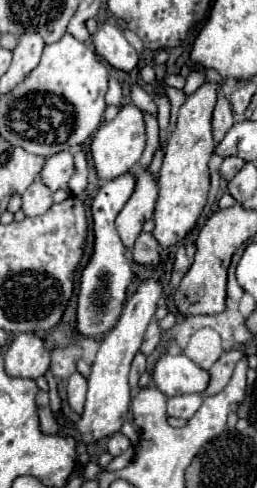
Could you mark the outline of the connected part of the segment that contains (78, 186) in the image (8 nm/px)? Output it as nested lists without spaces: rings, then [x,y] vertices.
[[[83,151],[75,153],[75,173],[69,181],[71,181],[69,189],[73,195],[81,195],[85,191],[85,187],[87,187],[87,159],[85,159]]]

